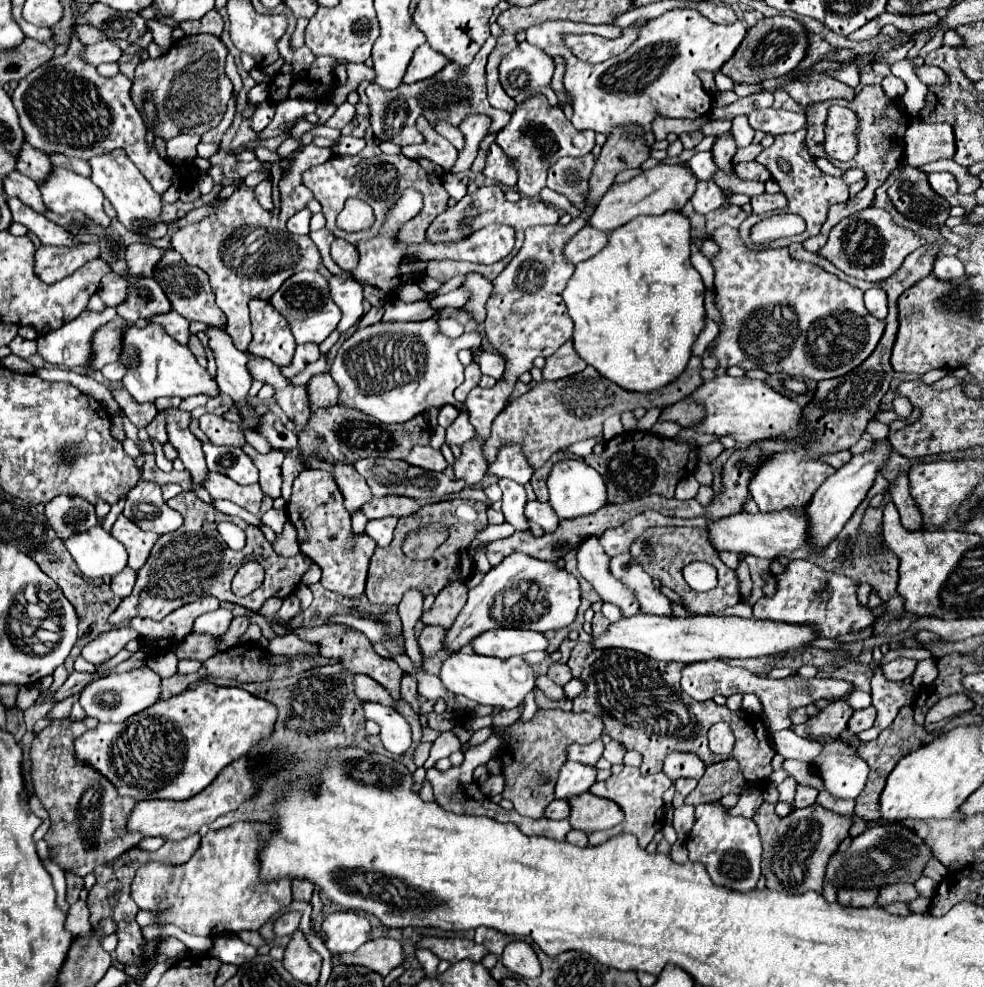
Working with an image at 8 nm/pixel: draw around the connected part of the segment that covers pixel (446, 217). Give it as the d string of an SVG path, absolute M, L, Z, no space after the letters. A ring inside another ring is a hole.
M491 184L491 186L481 186L477 188L473 194L467 194L463 200L459 200L455 206L447 208L441 216L437 216L433 220L433 224L427 230L427 238L433 242L449 242L449 240L459 240L463 238L467 232L479 230L483 226L489 224L511 224L515 226L515 238L517 238L517 246L511 250L513 254L521 248L523 244L523 232L529 226L539 226L539 224L557 224L557 210L551 204L545 204L541 200L533 200L533 198L519 198L517 202L509 202L505 200L501 186L499 184Z

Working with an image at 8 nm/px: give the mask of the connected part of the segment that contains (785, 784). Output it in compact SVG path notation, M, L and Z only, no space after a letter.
M789 776L787 780L783 780L783 782L777 786L777 790L779 790L779 802L789 804L791 810L795 808L795 804L793 804L793 800L795 800L795 786L797 786L797 782L795 782L793 776Z

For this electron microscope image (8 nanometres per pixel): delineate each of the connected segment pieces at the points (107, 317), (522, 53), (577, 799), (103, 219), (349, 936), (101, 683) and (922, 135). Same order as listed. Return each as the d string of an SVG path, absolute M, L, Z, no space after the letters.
M105 308L101 312L97 310L85 310L77 320L71 320L69 324L37 338L37 352L55 366L65 368L77 368L77 366L89 366L93 358L93 346L91 340L97 332L97 328L105 326L115 318L115 308Z
M521 42L499 64L499 80L505 92L515 98L521 90L549 86L553 76L553 58L541 48Z
M589 792L567 798L567 802L571 808L571 814L569 814L571 828L583 830L585 834L613 828L623 820L623 812L617 804L605 798L597 798Z
M55 168L45 184L39 186L43 202L55 214L83 212L103 228L109 226L109 216L103 212L103 192L91 182L91 178L79 176L65 168Z
M335 912L321 924L321 938L331 954L355 952L369 940L369 932L367 918L357 912Z
M145 666L139 670L131 670L125 674L111 674L91 682L81 692L79 704L83 706L87 716L97 718L99 722L123 722L129 716L153 706L153 702L157 702L159 696L161 696L161 678Z
M913 120L905 132L905 156L911 166L953 158L955 138L951 124L925 124L921 120Z

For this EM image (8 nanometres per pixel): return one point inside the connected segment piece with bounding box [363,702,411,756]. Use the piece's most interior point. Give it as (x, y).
(395, 733)

